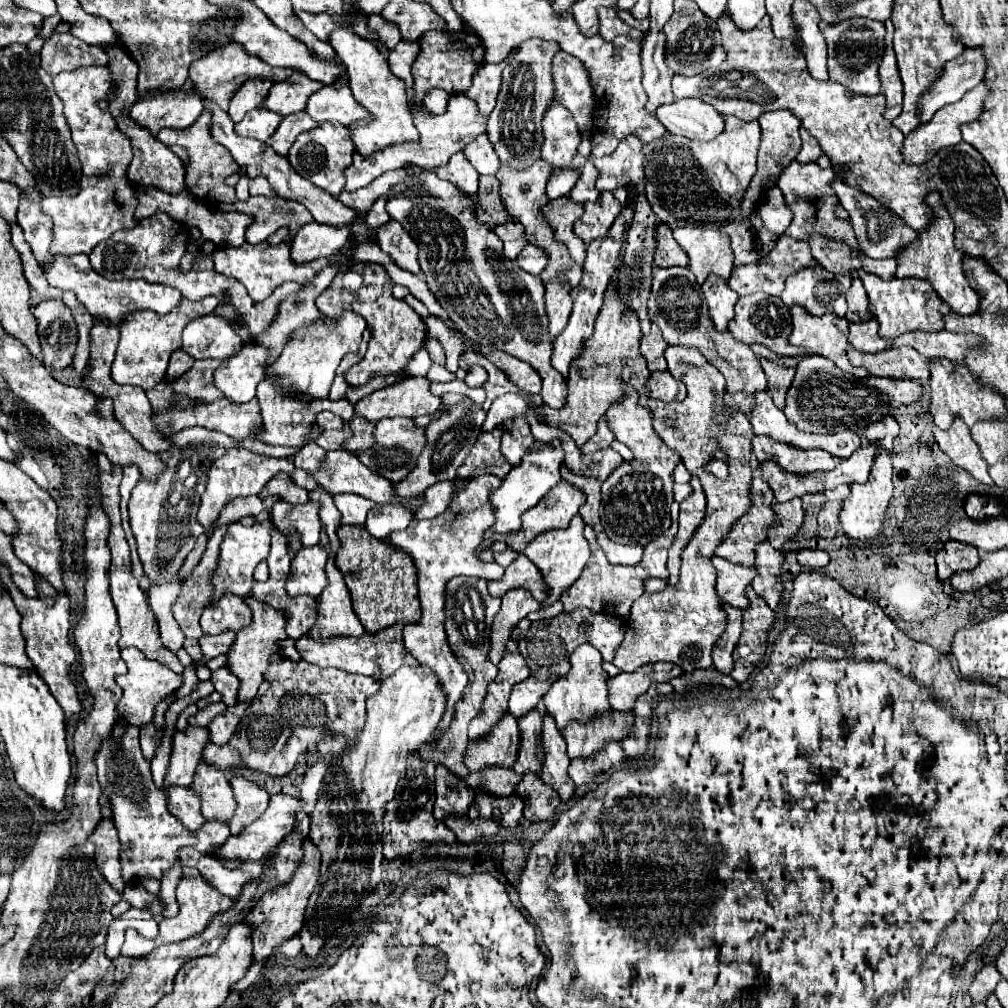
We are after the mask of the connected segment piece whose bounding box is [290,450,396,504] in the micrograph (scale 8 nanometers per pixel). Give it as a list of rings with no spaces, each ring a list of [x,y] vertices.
[[[338,450],[326,452],[326,460],[320,464],[320,470],[318,470],[318,472],[310,474],[310,472],[306,472],[306,470],[302,470],[302,468],[296,468],[296,470],[290,474],[290,478],[292,478],[298,486],[306,488],[308,492],[316,490],[316,486],[322,486],[328,494],[340,494],[340,492],[346,492],[346,494],[360,494],[360,496],[364,496],[364,498],[368,498],[368,500],[372,500],[372,502],[376,502],[376,504],[386,504],[386,502],[394,502],[394,500],[396,500],[396,498],[394,498],[394,492],[392,492],[392,482],[386,480],[386,478],[382,478],[382,476],[378,476],[376,472],[368,470],[364,464],[358,462],[356,456],[352,456],[352,454],[348,454],[348,452],[338,452]]]

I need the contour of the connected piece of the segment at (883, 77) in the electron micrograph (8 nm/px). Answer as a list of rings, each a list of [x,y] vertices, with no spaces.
[[[890,20],[884,22],[886,26],[886,36],[884,36],[884,44],[886,44],[886,52],[884,58],[880,62],[880,82],[882,82],[882,94],[886,98],[886,118],[894,120],[896,116],[900,116],[902,112],[902,84],[900,84],[900,74],[896,68],[896,56],[892,50],[892,34],[894,34],[894,24]]]

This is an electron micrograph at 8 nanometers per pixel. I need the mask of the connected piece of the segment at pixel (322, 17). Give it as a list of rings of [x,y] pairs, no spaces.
[[[298,12],[296,14],[300,18],[300,22],[318,38],[318,40],[328,40],[330,32],[336,28],[336,24],[332,22],[332,18],[328,18],[326,14],[310,14],[310,12]]]

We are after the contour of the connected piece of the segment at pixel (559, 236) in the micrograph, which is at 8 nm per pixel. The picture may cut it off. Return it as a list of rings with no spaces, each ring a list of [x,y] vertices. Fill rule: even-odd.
[[[568,196],[556,198],[552,200],[548,206],[542,208],[544,220],[548,222],[548,226],[554,232],[554,238],[564,244],[570,252],[570,258],[576,264],[584,264],[584,256],[586,256],[586,246],[584,242],[572,232],[572,224],[574,220],[578,220],[582,216],[582,204],[568,200]]]

